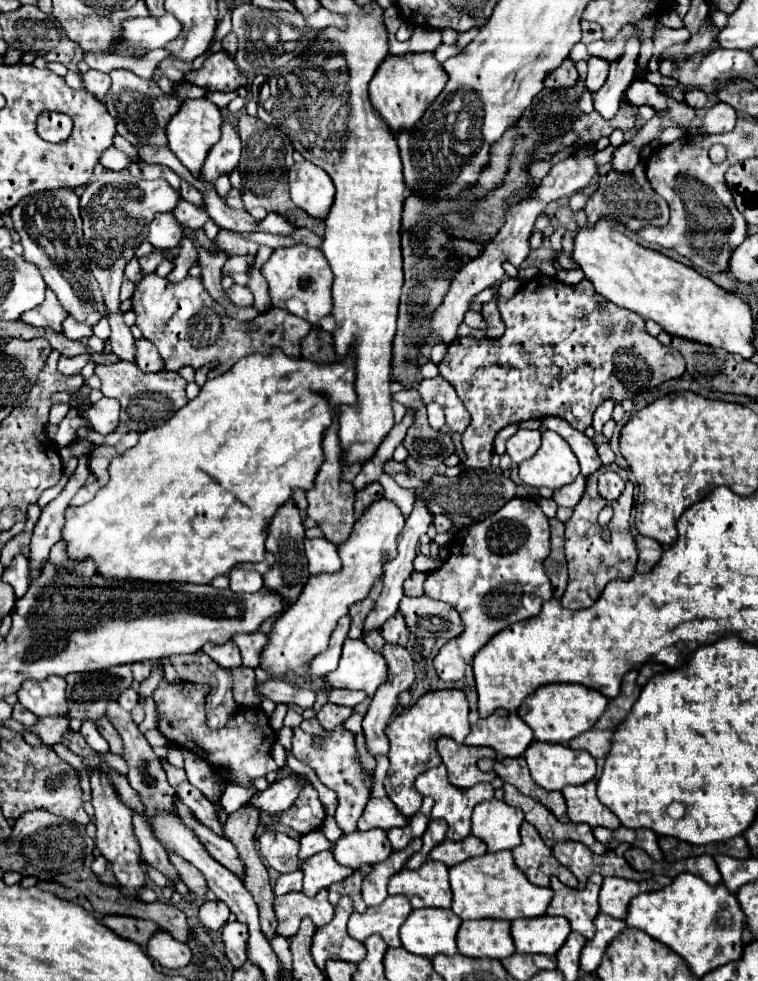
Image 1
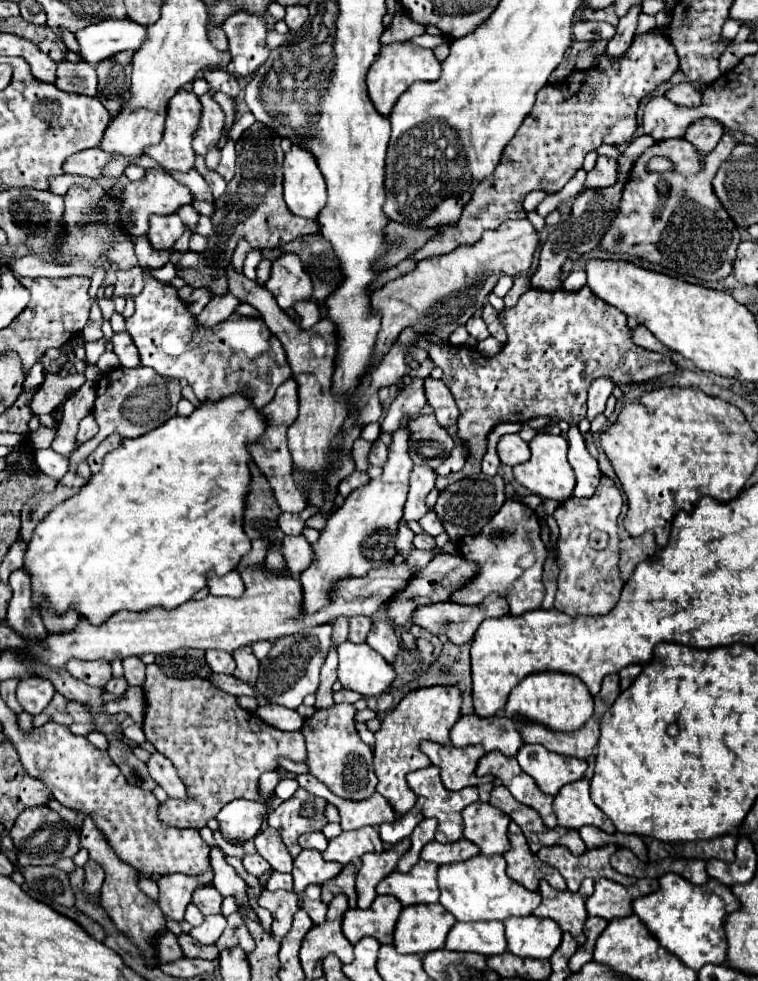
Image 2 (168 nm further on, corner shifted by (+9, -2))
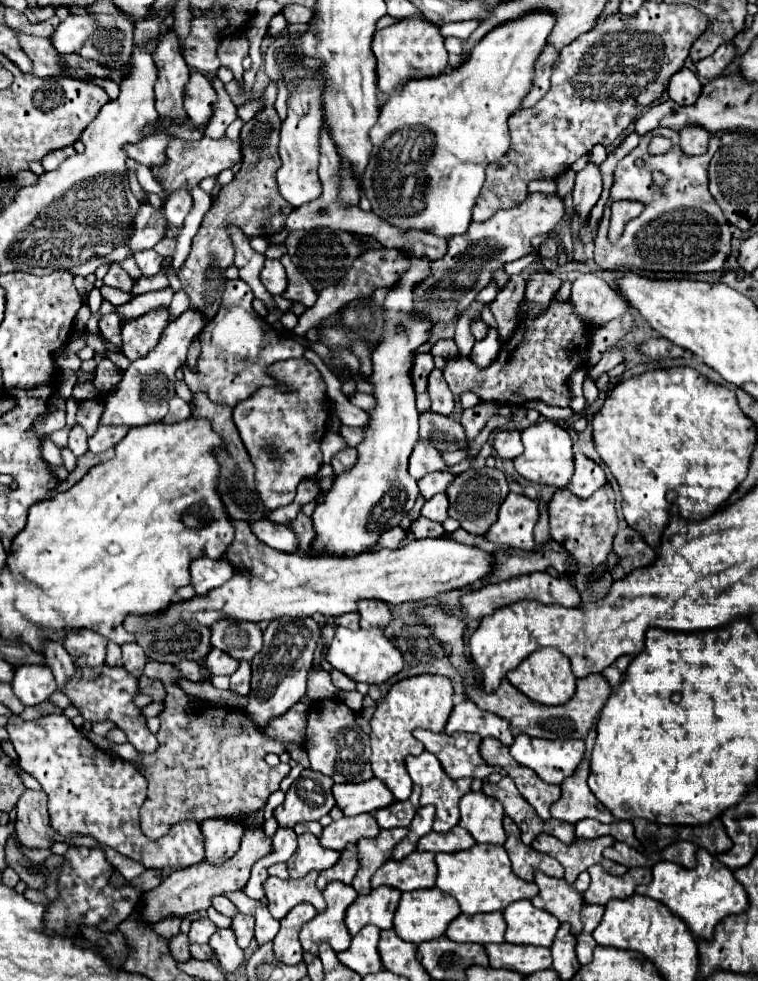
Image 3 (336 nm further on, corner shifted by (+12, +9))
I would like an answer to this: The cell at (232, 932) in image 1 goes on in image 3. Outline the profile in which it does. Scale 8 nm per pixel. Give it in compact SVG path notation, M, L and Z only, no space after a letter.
M239 913L237 917L233 917L233 931L237 935L237 943L241 949L247 949L247 945L253 939L253 927L255 927L255 919L251 919L251 915L243 915Z

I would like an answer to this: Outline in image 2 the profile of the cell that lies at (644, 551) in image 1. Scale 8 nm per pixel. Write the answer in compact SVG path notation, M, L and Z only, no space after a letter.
M642 534L638 538L626 538L620 542L620 576L624 578L624 582L630 580L630 574L634 572L634 568L654 556L656 552L656 542L652 534Z

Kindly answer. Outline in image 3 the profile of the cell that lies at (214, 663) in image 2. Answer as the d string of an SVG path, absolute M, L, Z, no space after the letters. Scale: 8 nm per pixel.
M211 649L205 657L205 667L211 675L233 675L239 667L239 661L223 653L221 649Z

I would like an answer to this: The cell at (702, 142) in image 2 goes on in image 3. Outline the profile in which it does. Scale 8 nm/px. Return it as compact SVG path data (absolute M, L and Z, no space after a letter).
M685 127L685 131L681 131L679 137L679 147L685 155L703 155L707 151L709 133L701 127Z

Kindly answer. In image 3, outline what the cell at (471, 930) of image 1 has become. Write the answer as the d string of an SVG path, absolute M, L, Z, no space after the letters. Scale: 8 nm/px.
M479 913L479 915L459 915L447 927L447 937L457 943L503 943L505 919L503 913Z

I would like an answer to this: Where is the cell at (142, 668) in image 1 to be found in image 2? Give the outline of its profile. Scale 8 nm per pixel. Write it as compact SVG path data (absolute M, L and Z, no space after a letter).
M126 658L122 660L124 666L124 678L128 680L128 686L142 686L144 682L144 664L140 658Z

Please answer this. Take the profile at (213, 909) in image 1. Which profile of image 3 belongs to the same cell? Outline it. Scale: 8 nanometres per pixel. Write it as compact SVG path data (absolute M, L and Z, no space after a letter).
M199 919L199 921L193 921L191 925L191 931L189 931L189 941L191 943L199 943L199 945L205 945L209 941L209 937L215 933L215 923L211 923L209 919Z

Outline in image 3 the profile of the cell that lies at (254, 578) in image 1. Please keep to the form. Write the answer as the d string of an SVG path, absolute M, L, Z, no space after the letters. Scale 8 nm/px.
M193 559L191 561L191 587L195 589L195 595L207 595L207 591L227 583L233 575L233 567L227 559Z

